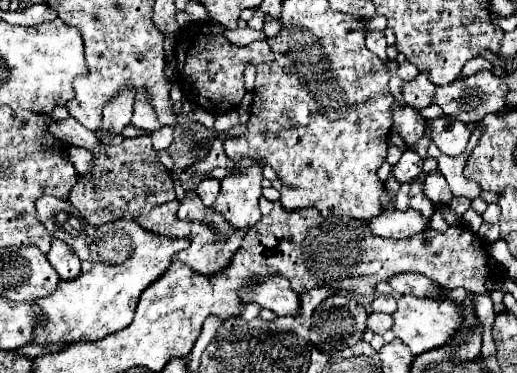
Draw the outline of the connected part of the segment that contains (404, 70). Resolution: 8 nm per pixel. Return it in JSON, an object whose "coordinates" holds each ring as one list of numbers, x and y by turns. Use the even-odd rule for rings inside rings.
{"coordinates":[[400,63,398,67,398,77,402,81,414,81,418,77,418,67,412,67,412,63]]}

